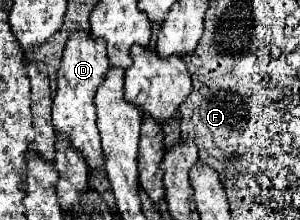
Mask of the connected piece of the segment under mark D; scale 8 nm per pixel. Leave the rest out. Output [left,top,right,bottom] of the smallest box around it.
[52,34,110,170]

